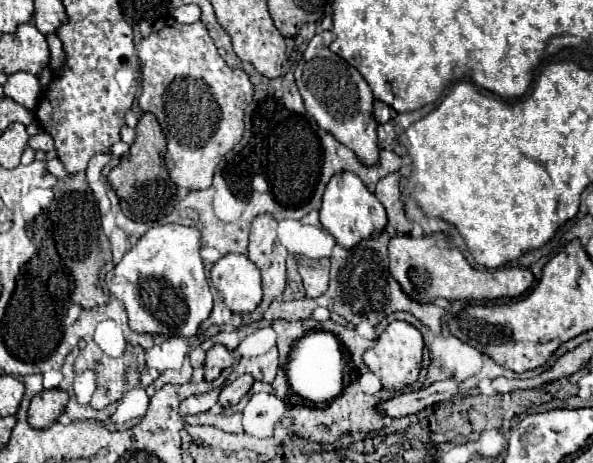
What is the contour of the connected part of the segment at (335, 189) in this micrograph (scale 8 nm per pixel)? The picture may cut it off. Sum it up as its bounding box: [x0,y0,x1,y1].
[320,172,386,248]

